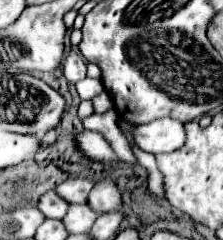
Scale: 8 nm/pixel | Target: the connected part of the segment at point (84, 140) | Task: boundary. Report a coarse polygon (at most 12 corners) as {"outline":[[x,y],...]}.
{"outline":[[94,131],[78,133],[86,157],[116,161],[114,151]]}

